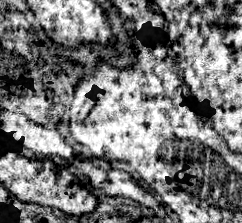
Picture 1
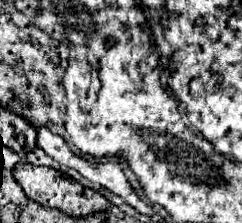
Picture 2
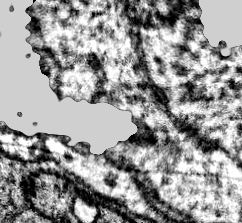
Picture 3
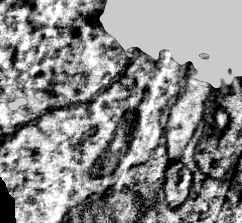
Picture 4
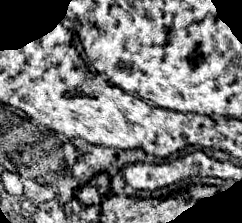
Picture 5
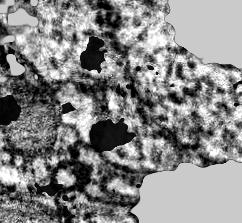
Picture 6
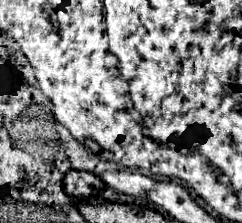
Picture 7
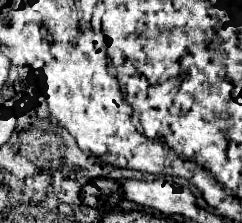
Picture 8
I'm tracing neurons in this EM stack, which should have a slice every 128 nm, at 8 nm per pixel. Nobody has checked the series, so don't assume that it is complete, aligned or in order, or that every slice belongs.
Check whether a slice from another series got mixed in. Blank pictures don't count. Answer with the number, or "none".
none

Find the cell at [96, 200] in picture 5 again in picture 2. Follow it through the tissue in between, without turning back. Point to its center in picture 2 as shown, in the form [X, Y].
[19, 135]

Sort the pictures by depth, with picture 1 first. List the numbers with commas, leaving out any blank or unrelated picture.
1, 2, 3, 4, 5, 6, 7, 8

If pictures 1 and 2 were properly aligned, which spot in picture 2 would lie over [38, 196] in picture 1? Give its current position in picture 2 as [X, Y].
[43, 192]

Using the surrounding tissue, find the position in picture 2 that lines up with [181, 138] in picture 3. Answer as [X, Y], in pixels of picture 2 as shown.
[179, 139]

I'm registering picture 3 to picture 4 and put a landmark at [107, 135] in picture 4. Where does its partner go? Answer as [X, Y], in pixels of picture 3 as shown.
[100, 94]

